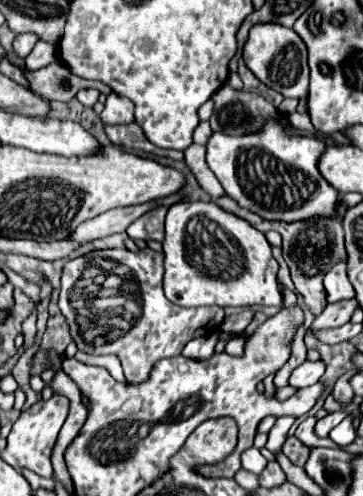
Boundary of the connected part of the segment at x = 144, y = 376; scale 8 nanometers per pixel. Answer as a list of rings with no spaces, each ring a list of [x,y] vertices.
[[[119,248],[119,250],[101,250],[99,256],[117,260],[125,266],[131,268],[133,276],[137,276],[137,284],[141,288],[141,316],[135,320],[135,324],[121,334],[115,340],[109,340],[105,344],[87,344],[83,340],[83,336],[77,332],[77,316],[73,316],[73,308],[69,308],[69,288],[73,288],[76,282],[81,278],[85,269],[85,264],[89,262],[89,256],[81,256],[75,260],[69,260],[63,266],[63,274],[61,274],[61,294],[59,294],[59,308],[63,312],[63,316],[67,318],[67,324],[71,326],[71,338],[75,340],[77,348],[81,352],[89,352],[89,354],[117,354],[121,366],[123,366],[123,374],[127,384],[143,384],[149,380],[149,372],[153,370],[153,366],[163,360],[163,358],[171,358],[171,356],[179,356],[183,346],[201,336],[201,334],[209,334],[209,326],[211,326],[211,334],[217,332],[221,328],[223,322],[223,308],[221,306],[205,306],[205,308],[177,308],[177,304],[169,302],[163,294],[163,254],[161,252],[153,252],[151,248],[139,250],[137,254],[127,250],[127,248]]]

